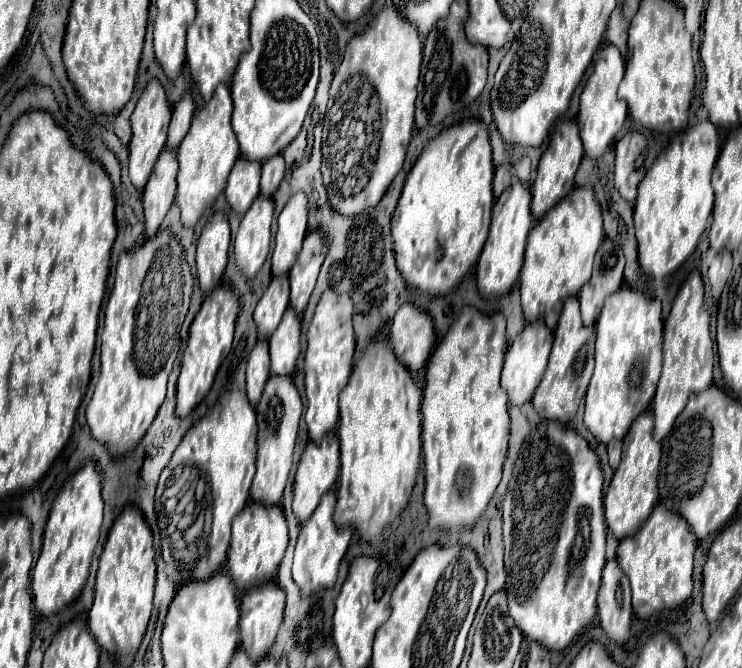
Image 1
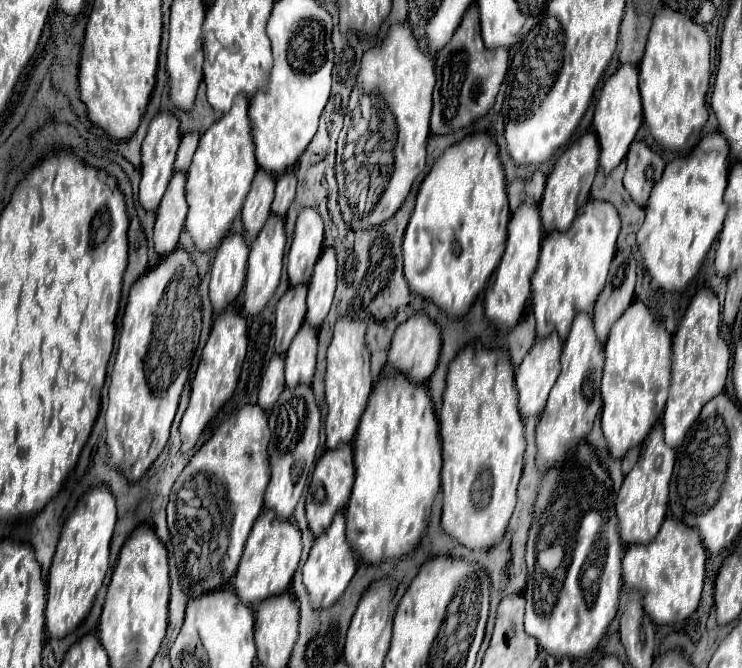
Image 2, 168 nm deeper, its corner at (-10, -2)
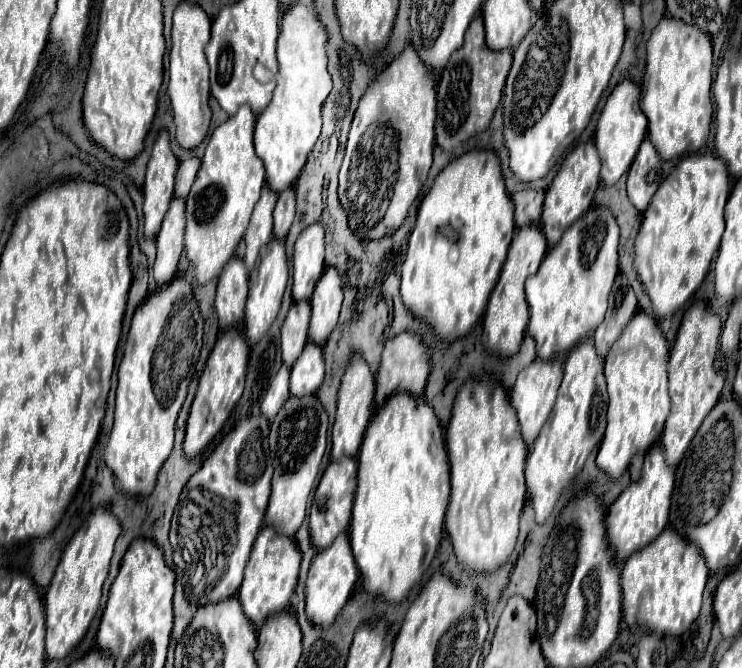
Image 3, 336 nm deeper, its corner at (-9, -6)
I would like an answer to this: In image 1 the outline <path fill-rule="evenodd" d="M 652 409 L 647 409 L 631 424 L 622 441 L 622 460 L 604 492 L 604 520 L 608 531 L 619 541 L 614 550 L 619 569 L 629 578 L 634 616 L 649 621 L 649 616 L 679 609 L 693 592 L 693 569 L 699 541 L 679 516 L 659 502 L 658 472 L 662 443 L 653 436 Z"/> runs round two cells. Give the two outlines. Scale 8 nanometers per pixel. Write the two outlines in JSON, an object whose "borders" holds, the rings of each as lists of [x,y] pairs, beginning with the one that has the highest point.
{"borders":[[[[647,409],[631,424],[629,433],[622,441],[622,460],[613,473],[613,480],[604,492],[604,520],[608,531],[618,541],[641,529],[660,499],[658,472],[662,458],[662,443],[653,436],[654,418],[652,409]]],[[[660,502],[634,536],[619,541],[614,550],[619,569],[629,578],[634,616],[649,621],[649,616],[665,610],[679,609],[693,592],[693,569],[699,541],[684,517]]]]}

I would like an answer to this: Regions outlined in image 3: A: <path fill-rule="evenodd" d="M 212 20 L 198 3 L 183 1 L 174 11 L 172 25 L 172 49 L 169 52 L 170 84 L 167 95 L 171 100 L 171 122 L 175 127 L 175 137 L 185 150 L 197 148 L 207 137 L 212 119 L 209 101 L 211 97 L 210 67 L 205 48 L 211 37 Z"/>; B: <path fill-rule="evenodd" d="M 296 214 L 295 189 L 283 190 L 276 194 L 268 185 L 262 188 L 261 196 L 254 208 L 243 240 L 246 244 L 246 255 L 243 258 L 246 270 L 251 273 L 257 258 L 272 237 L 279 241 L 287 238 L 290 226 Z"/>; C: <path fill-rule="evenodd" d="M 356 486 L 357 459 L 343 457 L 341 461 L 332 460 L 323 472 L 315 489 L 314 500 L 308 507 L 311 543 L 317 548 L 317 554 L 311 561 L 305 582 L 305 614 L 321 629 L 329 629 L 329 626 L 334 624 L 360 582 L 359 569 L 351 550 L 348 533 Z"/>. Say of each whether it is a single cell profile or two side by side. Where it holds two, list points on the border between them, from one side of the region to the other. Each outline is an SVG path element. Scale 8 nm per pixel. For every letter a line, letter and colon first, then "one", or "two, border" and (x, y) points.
A: one
B: two, border (278, 195), (272, 212), (273, 236)
C: two, border (347, 532), (340, 533), (329, 545), (317, 551)

